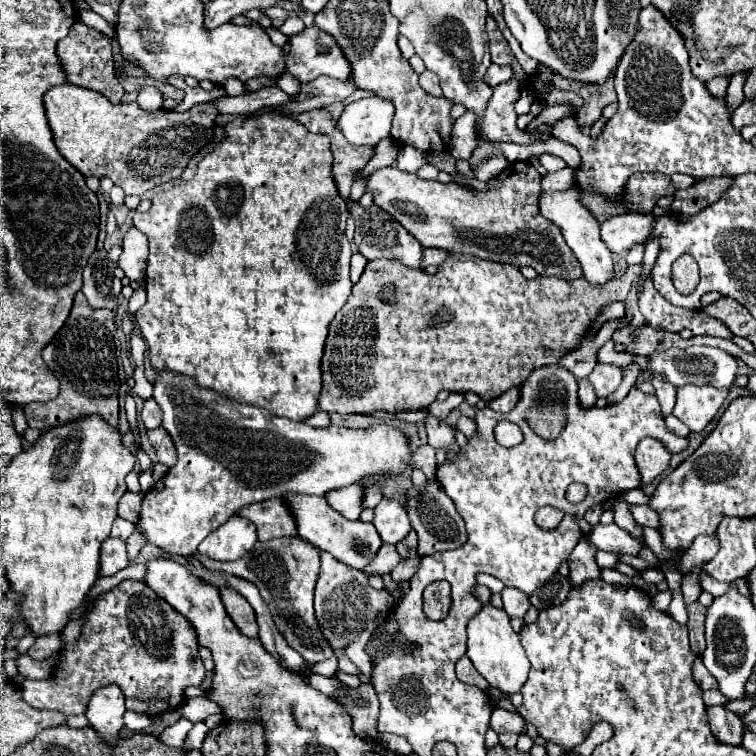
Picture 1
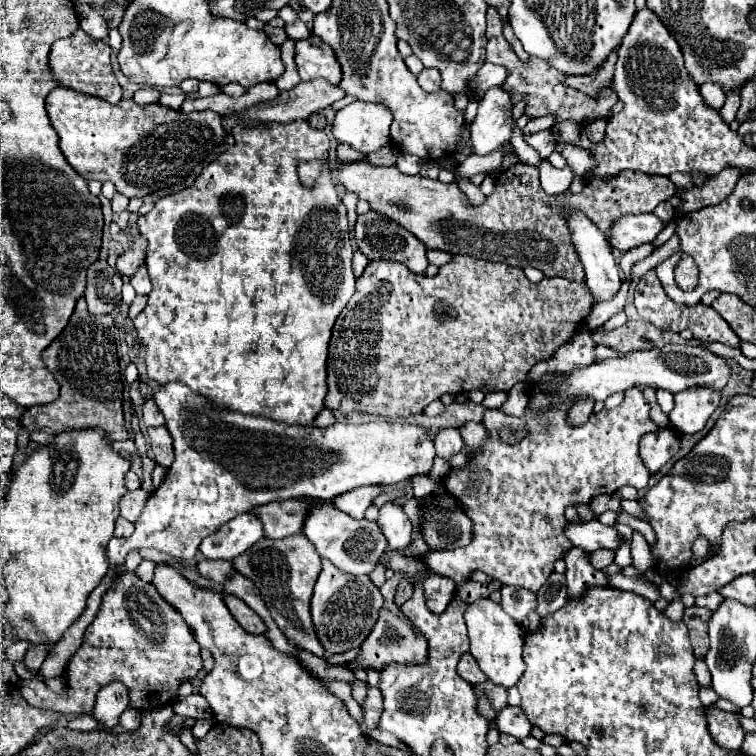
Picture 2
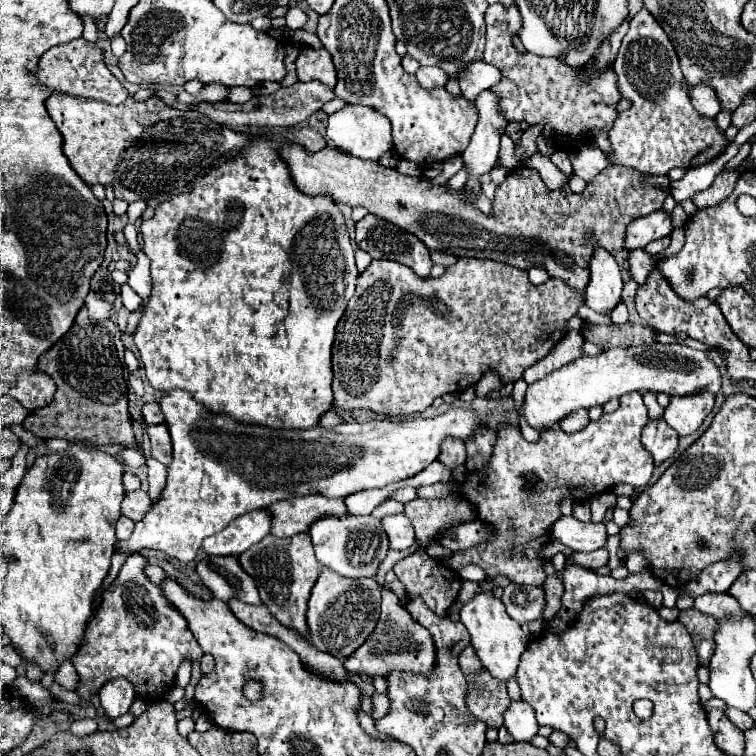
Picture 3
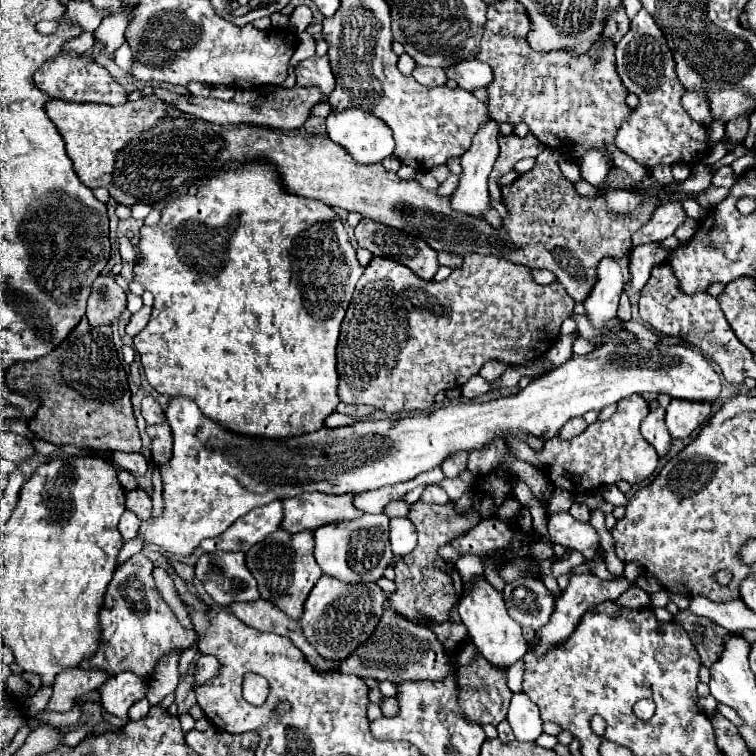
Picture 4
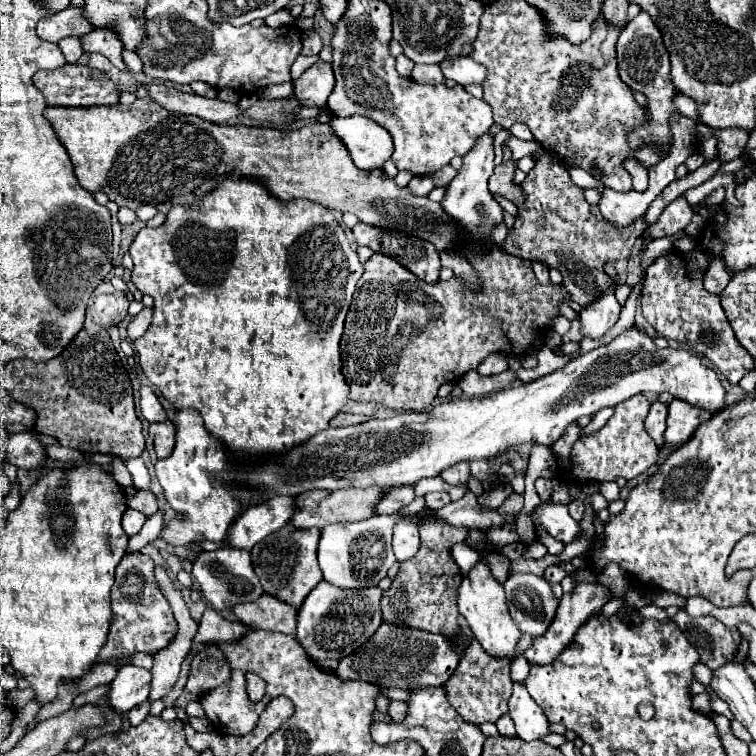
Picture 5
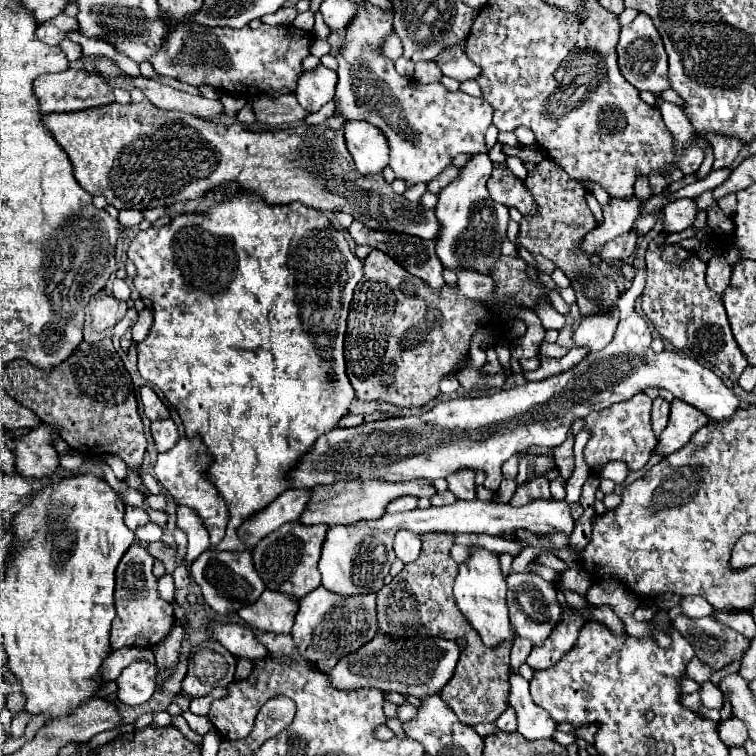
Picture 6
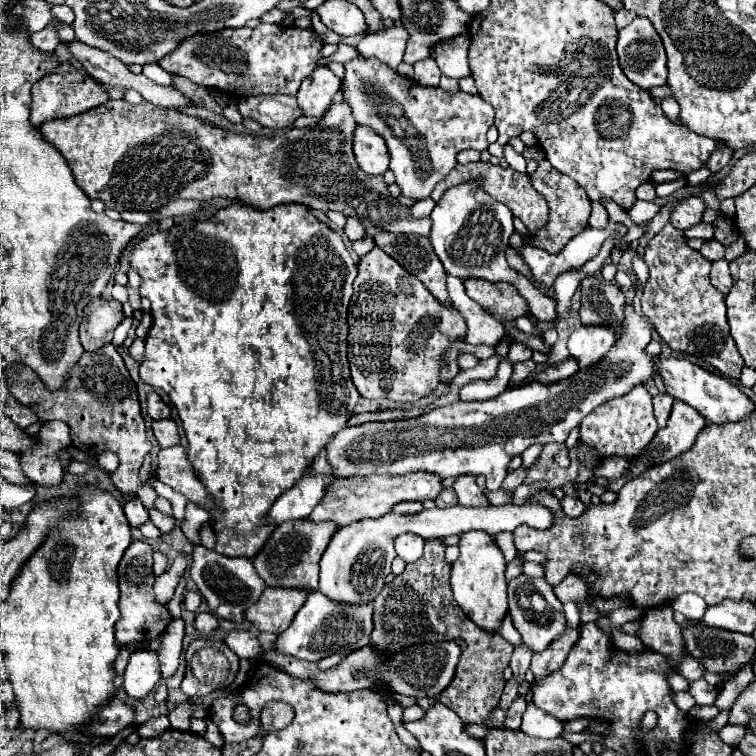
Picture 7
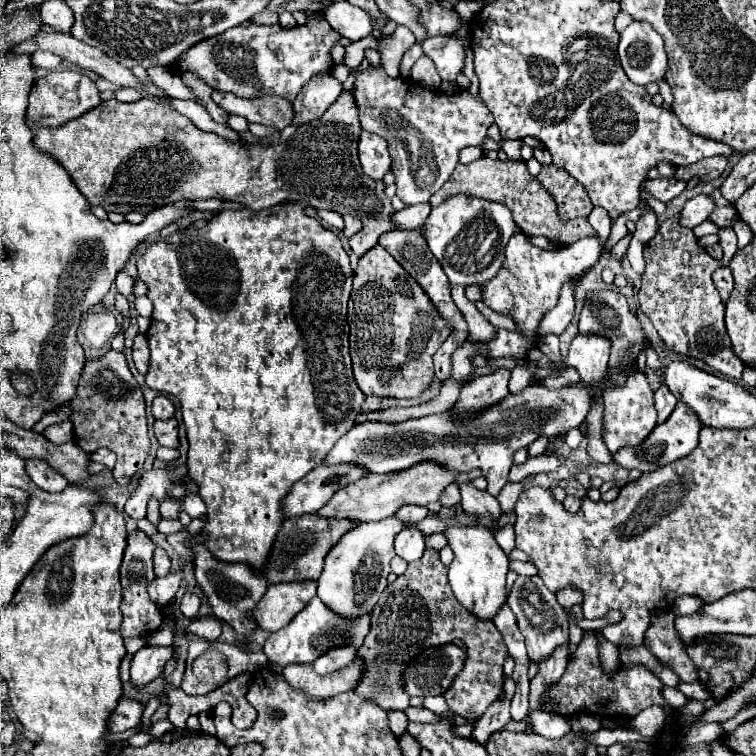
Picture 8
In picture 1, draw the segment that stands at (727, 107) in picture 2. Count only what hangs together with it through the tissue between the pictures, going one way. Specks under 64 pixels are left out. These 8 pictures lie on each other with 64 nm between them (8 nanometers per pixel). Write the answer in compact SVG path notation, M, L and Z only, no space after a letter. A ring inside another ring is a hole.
M740 72L740 74L734 74L732 80L730 80L730 86L728 86L728 92L726 92L726 104L728 108L734 112L742 100L744 100L744 92L742 92L742 86L746 82L746 72Z

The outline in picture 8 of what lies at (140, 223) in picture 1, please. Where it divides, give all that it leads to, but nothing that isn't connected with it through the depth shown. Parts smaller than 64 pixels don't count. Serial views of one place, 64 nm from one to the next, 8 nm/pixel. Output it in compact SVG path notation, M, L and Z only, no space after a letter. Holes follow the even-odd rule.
M288 202L274 208L272 214L254 214L250 208L228 208L220 210L204 228L192 232L192 228L180 228L170 238L158 238L148 244L144 256L136 260L138 278L148 286L148 298L154 304L152 324L146 332L150 362L148 372L144 374L146 384L152 390L174 394L180 402L182 420L188 434L188 474L200 486L200 496L206 504L206 534L202 544L224 562L246 562L258 572L258 564L262 564L262 556L266 556L266 548L274 542L278 528L282 526L282 516L278 516L278 500L290 490L290 484L296 484L310 468L322 464L322 456L330 452L330 448L338 442L344 432L354 426L354 418L360 414L360 406L364 402L362 390L354 384L352 360L348 352L348 324L346 324L346 308L352 292L352 268L346 250L338 234L324 228L316 218L304 214L300 202Z

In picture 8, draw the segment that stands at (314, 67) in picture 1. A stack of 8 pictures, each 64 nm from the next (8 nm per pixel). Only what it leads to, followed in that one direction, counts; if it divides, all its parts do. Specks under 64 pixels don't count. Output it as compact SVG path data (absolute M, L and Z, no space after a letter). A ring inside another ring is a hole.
M330 72L314 76L308 84L304 84L304 88L294 100L296 114L292 124L300 126L306 122L318 120L326 112L326 108L332 102L336 102L340 92L342 92L342 84Z

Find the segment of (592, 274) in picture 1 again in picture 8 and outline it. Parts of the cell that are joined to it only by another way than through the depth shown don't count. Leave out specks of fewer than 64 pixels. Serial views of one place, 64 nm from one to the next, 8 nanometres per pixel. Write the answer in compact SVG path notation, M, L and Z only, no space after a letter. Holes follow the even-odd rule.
M576 334L566 356L566 366L574 366L586 384L598 386L606 374L610 340L600 334Z

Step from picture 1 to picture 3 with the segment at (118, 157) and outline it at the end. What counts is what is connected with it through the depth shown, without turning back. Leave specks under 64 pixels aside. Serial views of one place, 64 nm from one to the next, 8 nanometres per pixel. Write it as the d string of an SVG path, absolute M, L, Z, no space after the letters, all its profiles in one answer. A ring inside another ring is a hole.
M52 92L46 100L46 110L64 138L64 156L76 174L88 186L96 182L112 186L116 198L126 202L182 190L190 180L222 160L224 154L238 152L250 138L216 124L204 114L172 108L160 96L146 102L128 98L120 106L110 106L102 100Z

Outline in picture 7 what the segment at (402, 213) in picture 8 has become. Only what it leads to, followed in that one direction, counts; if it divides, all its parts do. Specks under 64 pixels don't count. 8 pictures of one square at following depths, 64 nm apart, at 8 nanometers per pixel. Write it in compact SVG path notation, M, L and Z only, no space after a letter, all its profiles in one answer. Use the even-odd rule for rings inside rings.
M427 197L416 202L416 204L410 208L410 215L414 218L424 218L430 215L435 205L436 203L432 200L432 198Z

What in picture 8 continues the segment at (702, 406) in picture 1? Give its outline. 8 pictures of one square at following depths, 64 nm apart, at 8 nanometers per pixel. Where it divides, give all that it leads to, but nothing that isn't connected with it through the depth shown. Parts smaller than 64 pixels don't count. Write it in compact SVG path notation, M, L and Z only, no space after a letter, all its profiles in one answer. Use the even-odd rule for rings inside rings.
M678 402L676 408L674 408L674 412L670 414L670 418L664 424L656 426L654 432L638 448L622 448L622 452L614 454L614 462L618 466L626 468L626 470L636 468L636 470L640 470L644 474L646 472L654 472L656 468L662 468L662 466L674 462L674 460L690 454L696 448L696 444L698 444L698 432L700 432L700 428L702 428L702 422L698 420L696 412L688 404Z

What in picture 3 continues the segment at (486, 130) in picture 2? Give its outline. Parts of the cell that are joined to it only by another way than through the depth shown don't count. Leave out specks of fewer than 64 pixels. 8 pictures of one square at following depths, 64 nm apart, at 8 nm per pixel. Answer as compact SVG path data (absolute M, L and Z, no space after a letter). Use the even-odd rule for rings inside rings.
M492 90L482 92L476 100L478 108L478 124L470 138L468 148L462 154L464 164L470 170L470 180L466 184L466 194L470 190L482 190L478 184L478 178L492 170L492 166L498 160L500 150L500 138L504 134L504 128L508 126L508 120L498 110L498 96Z

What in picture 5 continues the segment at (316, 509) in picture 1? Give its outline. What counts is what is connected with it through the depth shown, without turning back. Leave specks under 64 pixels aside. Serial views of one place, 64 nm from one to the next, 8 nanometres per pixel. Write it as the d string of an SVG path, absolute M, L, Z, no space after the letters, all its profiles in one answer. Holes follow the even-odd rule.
M370 516L352 524L330 524L320 530L318 542L318 564L324 578L330 584L340 588L366 588L378 586L378 582L386 576L388 568L394 564L392 554L392 528L398 516Z

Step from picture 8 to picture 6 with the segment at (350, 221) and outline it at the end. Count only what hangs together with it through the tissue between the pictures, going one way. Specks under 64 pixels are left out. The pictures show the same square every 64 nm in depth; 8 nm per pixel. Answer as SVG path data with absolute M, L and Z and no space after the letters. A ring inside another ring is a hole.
M354 222L350 228L348 228L350 236L356 240L356 244L368 244L376 250L382 250L384 254L392 256L398 264L402 264L410 274L422 278L428 286L432 288L442 288L444 286L444 278L442 278L442 262L438 260L436 256L436 244L430 242L430 240L422 240L418 236L408 236L408 234L398 234L398 232L380 232L380 230L372 230L368 226L364 226L362 222Z

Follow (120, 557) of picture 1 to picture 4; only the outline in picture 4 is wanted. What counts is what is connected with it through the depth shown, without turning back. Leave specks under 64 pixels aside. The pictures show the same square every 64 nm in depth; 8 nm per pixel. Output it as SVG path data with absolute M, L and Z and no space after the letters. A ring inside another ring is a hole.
M648 340L614 342L596 348L586 356L572 356L566 364L546 372L544 376L532 380L524 390L510 398L500 398L488 404L450 404L438 408L430 414L406 416L400 420L378 420L378 422L356 422L342 428L320 428L310 434L290 436L290 438L258 438L242 436L222 428L218 422L202 414L202 410L186 396L172 396L166 408L166 420L172 428L174 456L172 462L160 466L164 480L164 510L160 518L150 518L140 524L138 536L144 544L160 546L164 552L174 556L190 556L194 548L200 546L204 538L214 538L222 534L234 520L248 514L252 508L270 504L274 500L292 498L304 492L324 492L324 494L358 494L366 490L376 490L382 486L412 480L414 476L440 466L446 456L458 450L482 450L496 436L508 438L522 434L534 434L540 438L556 436L564 422L574 416L584 416L590 410L602 410L630 394L644 392L664 392L672 398L684 400L710 400L720 396L720 376L710 366L710 362L700 354L700 350L682 344L656 344Z

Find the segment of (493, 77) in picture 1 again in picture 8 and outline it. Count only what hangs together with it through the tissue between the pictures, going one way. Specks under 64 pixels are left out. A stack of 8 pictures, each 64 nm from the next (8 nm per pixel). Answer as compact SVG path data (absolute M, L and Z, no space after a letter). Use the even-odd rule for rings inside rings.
M436 36L424 42L424 54L434 60L442 80L454 80L464 70L464 58L468 48L470 44L456 36L450 38Z

